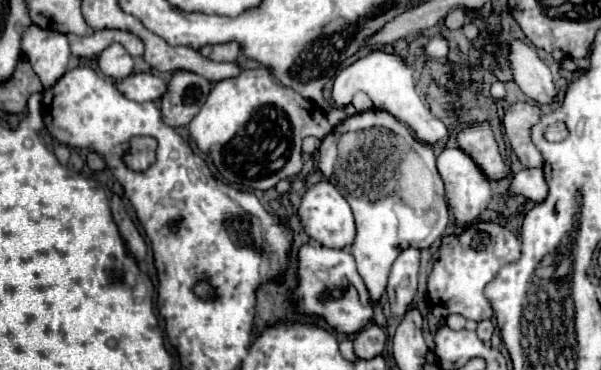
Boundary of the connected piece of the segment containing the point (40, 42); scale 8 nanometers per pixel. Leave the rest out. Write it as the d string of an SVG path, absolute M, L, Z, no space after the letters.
M32 24L22 38L22 52L30 60L34 72L40 76L44 88L56 84L56 80L66 72L70 48L66 34L44 30Z

